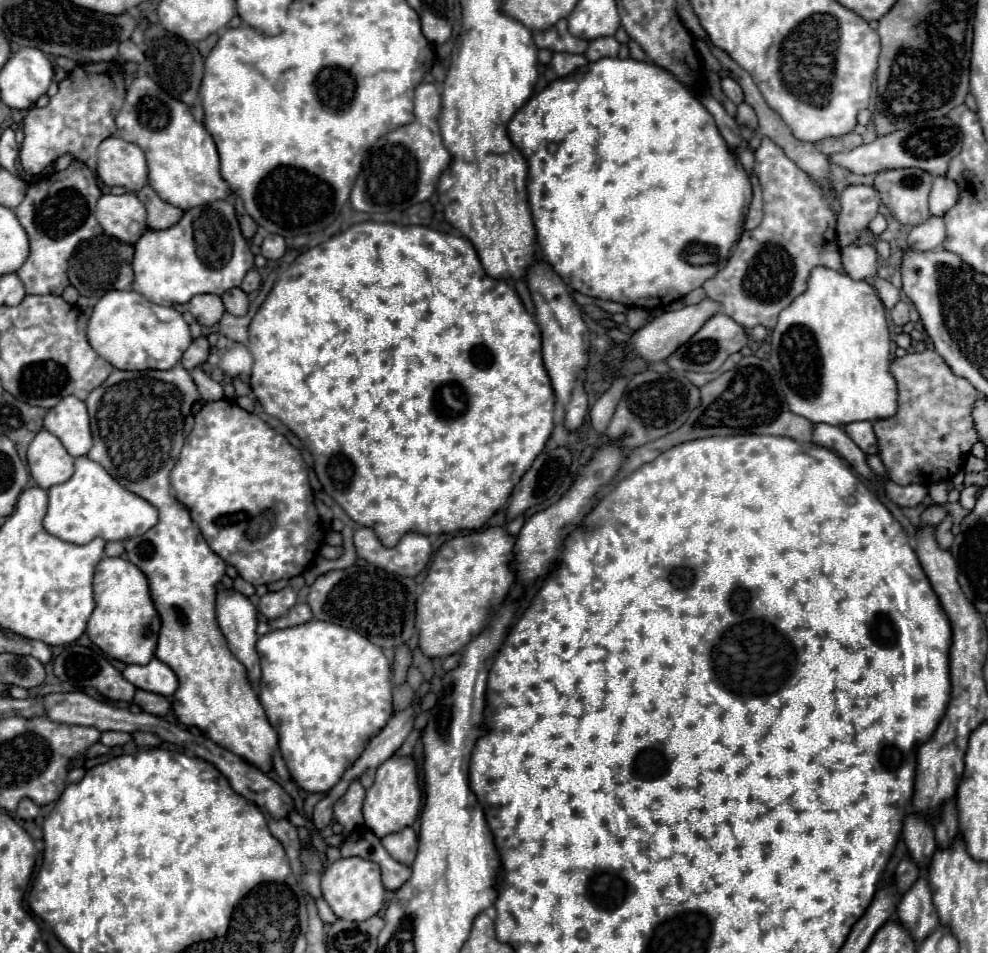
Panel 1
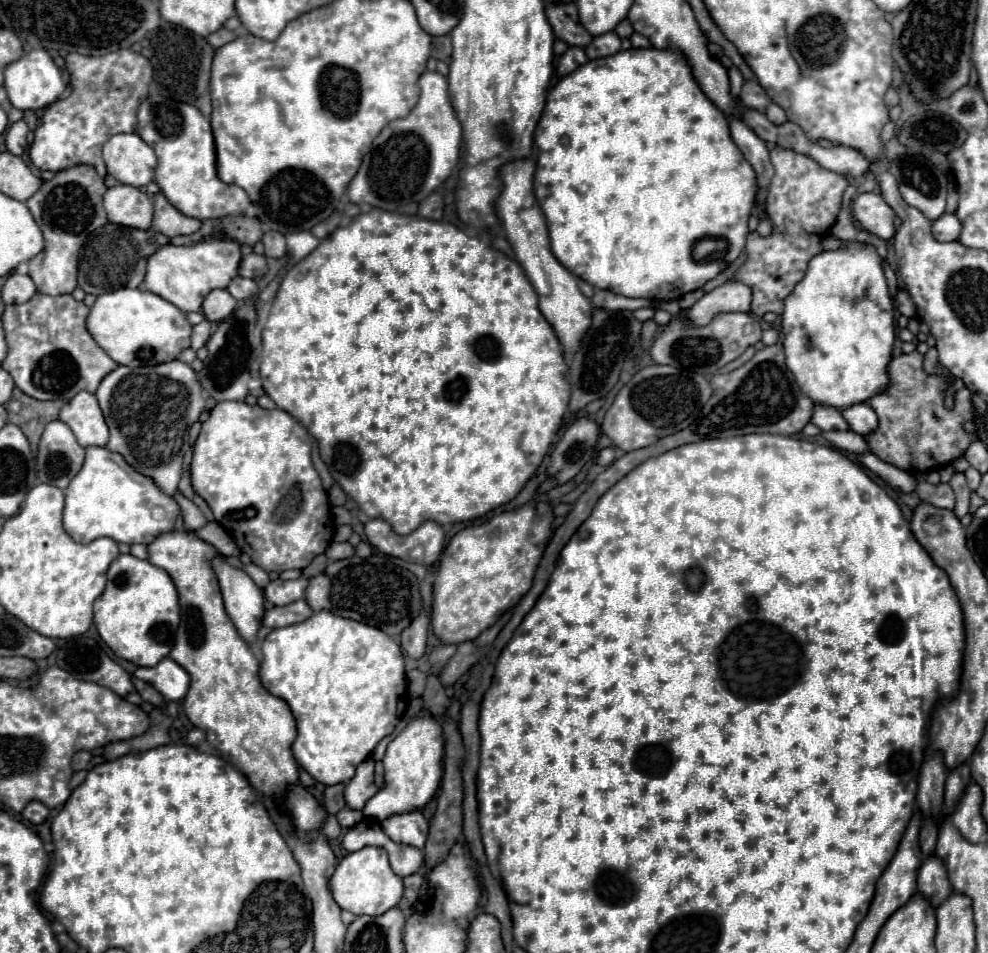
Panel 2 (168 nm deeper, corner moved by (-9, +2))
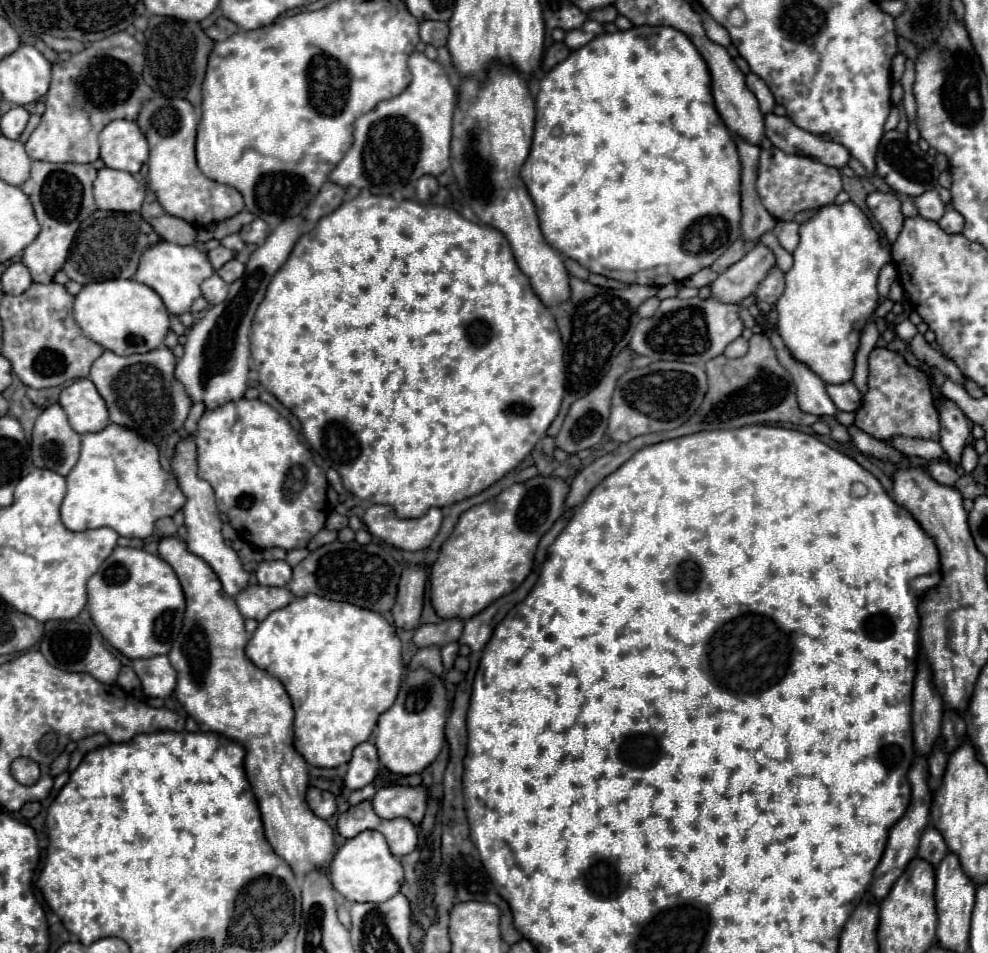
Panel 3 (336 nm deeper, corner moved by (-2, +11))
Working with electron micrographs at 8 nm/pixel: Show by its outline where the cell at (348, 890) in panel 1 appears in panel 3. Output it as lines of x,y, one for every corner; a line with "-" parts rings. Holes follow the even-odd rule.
366,830
338,848
332,860
330,880
334,890
338,890
348,902
386,902
390,896
400,892
404,882
404,868
390,852
384,834
378,830

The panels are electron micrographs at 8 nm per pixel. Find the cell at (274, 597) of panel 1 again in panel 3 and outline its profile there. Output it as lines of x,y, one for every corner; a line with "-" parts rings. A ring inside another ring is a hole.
262,560
256,568
256,580
264,586
286,586
290,582
292,568
286,564
286,560

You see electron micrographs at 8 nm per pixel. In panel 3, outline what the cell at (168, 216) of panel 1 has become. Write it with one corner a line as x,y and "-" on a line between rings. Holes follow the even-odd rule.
146,190
146,200
142,204
142,218
158,232
158,236
166,242
180,246
200,246
202,242
196,238
196,228
180,218
168,216
156,196

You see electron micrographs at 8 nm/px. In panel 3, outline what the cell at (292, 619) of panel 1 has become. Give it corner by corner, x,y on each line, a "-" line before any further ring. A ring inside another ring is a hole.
248,584
242,592
234,596
238,610
244,618
254,618
254,620
264,620
270,612
284,608
292,600
292,592
282,586
262,586
262,584

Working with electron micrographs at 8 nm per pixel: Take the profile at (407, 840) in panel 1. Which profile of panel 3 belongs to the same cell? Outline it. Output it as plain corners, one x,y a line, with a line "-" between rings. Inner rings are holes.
388,784
376,792
376,814
384,820
394,816
406,816
414,824
420,824
428,804
428,788
424,784

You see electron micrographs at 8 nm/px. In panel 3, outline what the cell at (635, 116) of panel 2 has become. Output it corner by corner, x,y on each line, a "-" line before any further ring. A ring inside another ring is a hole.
632,26
624,32
604,32
590,40
590,44
570,52
566,60
556,64
542,78
540,92
536,96
536,128
532,148
522,166
520,178
524,180
534,200
546,242
558,252
588,268
590,272
620,280
624,284
666,286
670,282
686,280
702,268
710,266
738,238
740,232
740,160
736,140
714,108
710,72
704,58
686,34
670,26

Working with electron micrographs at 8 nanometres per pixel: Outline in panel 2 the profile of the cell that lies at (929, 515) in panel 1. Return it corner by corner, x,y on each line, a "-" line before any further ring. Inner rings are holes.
913,473
919,481
917,485
917,495
921,497
923,503
929,503
933,507
941,507
941,509
953,509
955,505
955,495
951,491
951,487
947,483
939,483
939,485
929,485
925,481
925,475
921,473

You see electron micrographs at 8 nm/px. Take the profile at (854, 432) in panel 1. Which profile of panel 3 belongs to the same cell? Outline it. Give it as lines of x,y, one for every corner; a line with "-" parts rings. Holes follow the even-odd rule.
852,380
844,382
844,384
826,384
826,392
832,398
832,402
836,404
836,408
846,410
846,412
858,410
860,400
862,400
860,392
856,390

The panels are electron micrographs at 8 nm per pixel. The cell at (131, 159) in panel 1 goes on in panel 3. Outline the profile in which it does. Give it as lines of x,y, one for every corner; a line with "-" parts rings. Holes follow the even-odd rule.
112,120
100,132
100,158
108,168
136,174
148,160
148,142
132,120

